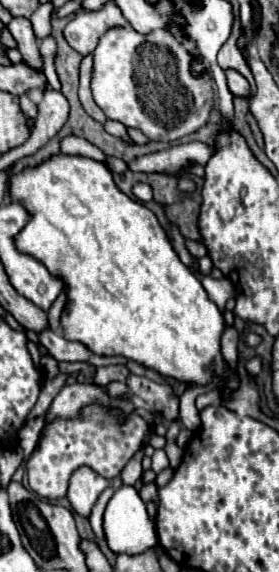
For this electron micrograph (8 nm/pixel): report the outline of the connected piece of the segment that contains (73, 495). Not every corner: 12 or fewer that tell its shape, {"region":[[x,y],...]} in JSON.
{"region":[[89,466],[69,478],[67,498],[81,516],[111,480]]}

